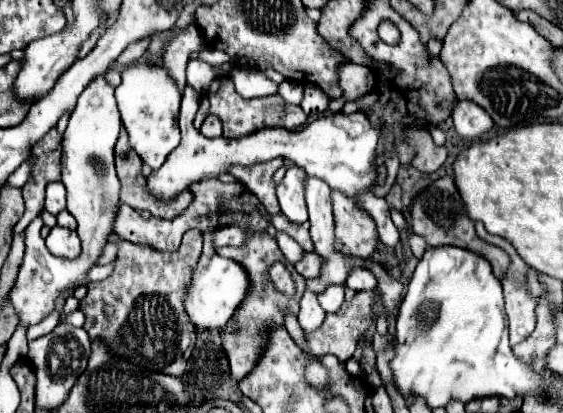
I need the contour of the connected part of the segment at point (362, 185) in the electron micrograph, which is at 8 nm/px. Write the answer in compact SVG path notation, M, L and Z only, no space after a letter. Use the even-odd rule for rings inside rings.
M186 86L178 116L178 126L182 132L182 142L172 154L166 158L164 166L154 170L148 176L148 192L158 202L172 202L180 192L184 192L194 182L206 178L220 178L228 174L232 166L252 166L260 162L270 162L274 158L284 158L300 168L306 170L308 176L322 178L330 188L344 192L346 196L356 196L358 206L364 208L378 226L378 238L384 246L396 248L400 242L400 234L390 218L390 208L384 198L376 198L368 194L368 188L374 184L376 168L372 168L376 144L378 144L378 130L374 130L368 118L362 112L354 114L330 114L314 120L306 128L298 132L288 132L282 128L262 128L252 134L240 138L206 138L194 128L194 116L200 108L198 94Z

